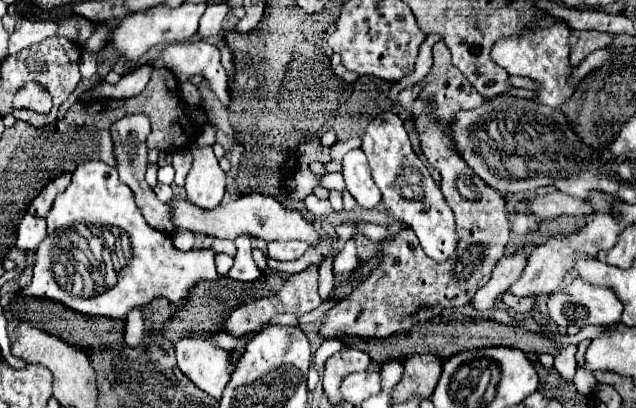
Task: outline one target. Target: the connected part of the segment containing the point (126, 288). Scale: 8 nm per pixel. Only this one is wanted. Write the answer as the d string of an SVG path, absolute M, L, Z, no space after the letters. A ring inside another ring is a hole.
M87 161L75 169L71 185L57 195L47 215L47 237L35 251L33 281L18 293L21 297L61 303L83 315L123 319L133 307L147 305L159 297L179 303L199 281L211 279L217 279L213 249L187 253L175 249L169 235L147 225L133 201L131 189L119 181L115 167L101 161ZM81 221L103 225L103 235L107 233L105 227L117 227L131 239L131 259L127 259L123 267L115 271L115 279L107 279L107 285L101 275L87 275L87 263L83 263L83 259L71 259L71 251L65 249L65 231Z

